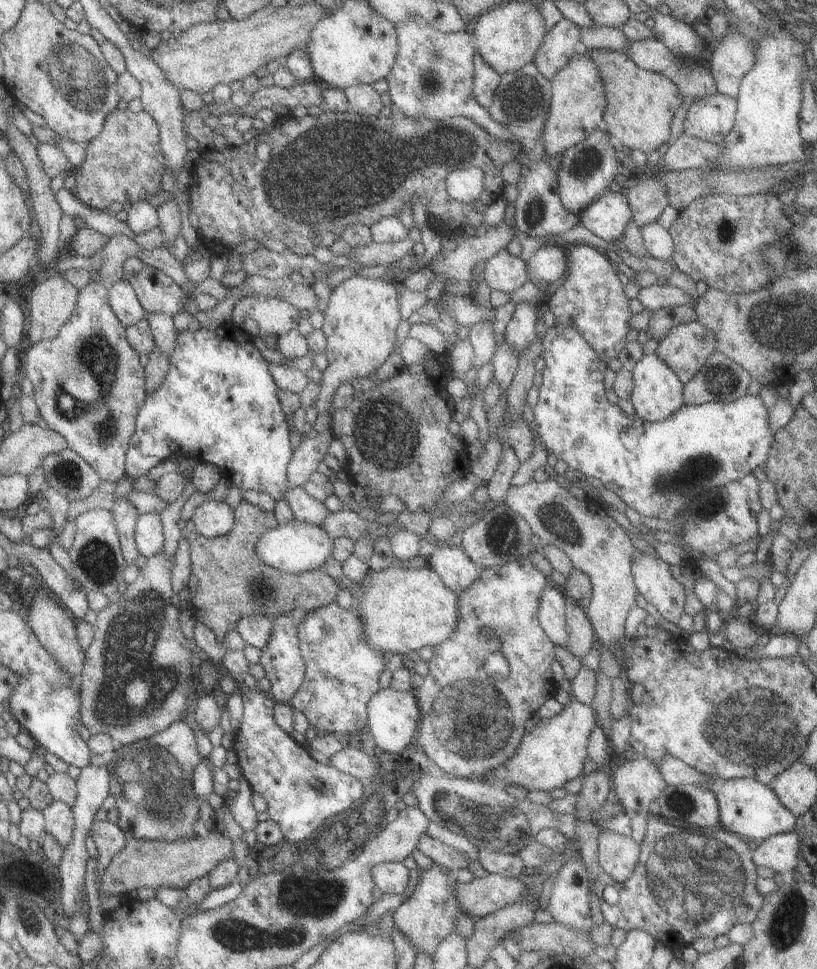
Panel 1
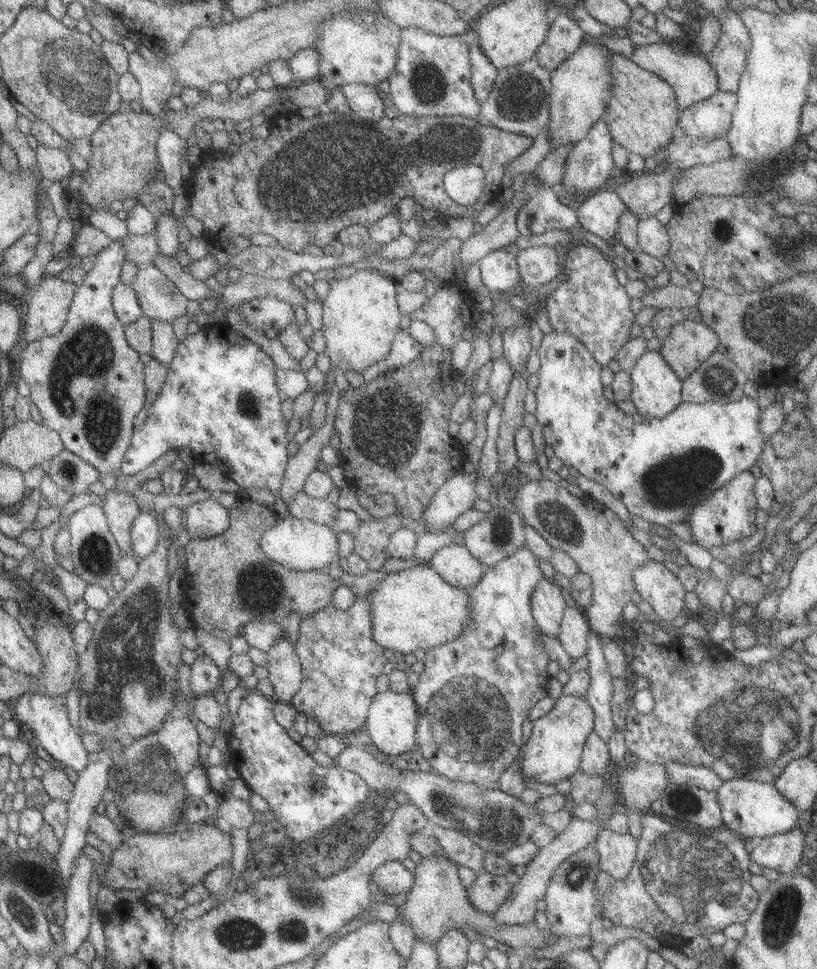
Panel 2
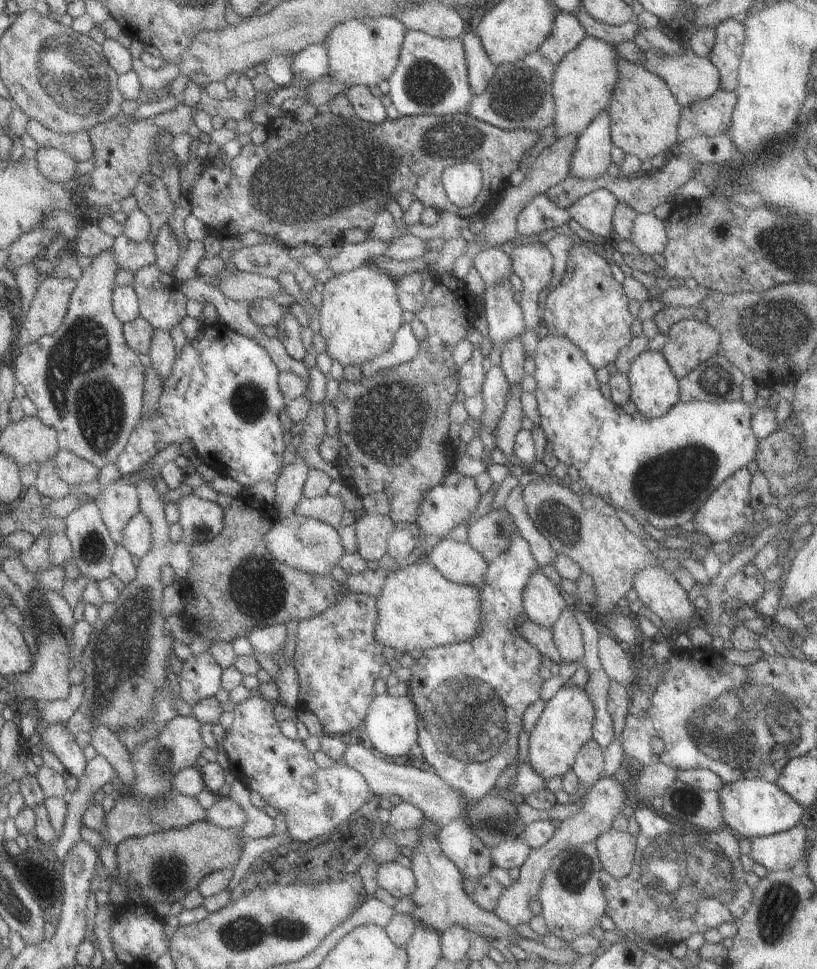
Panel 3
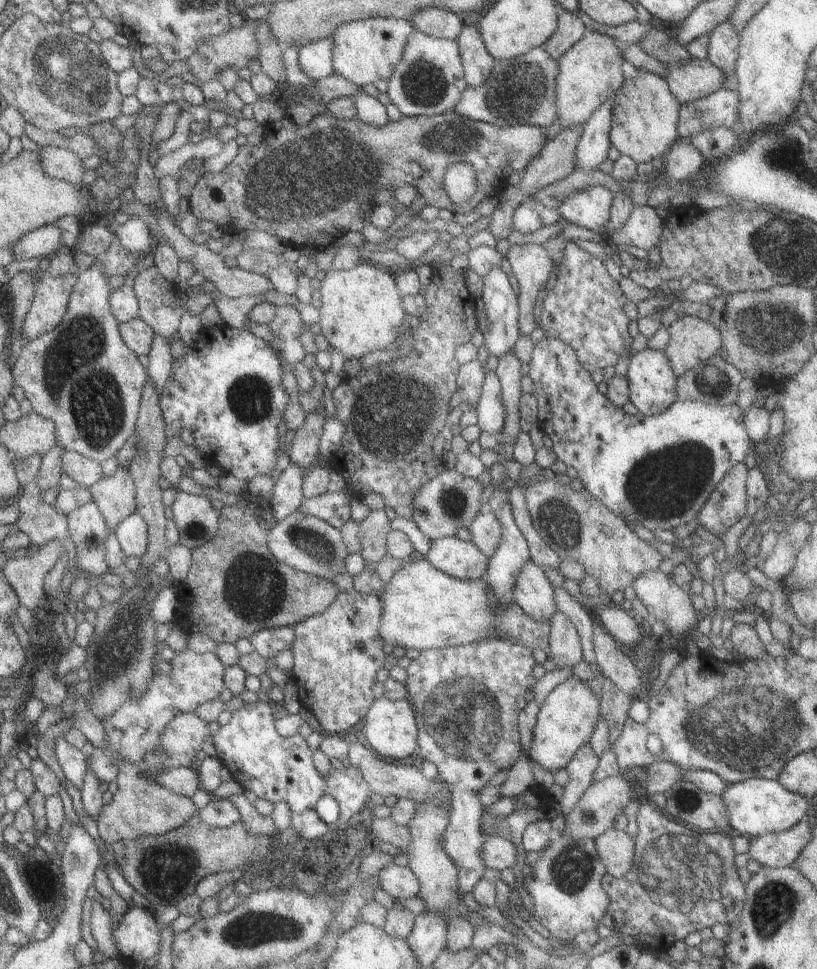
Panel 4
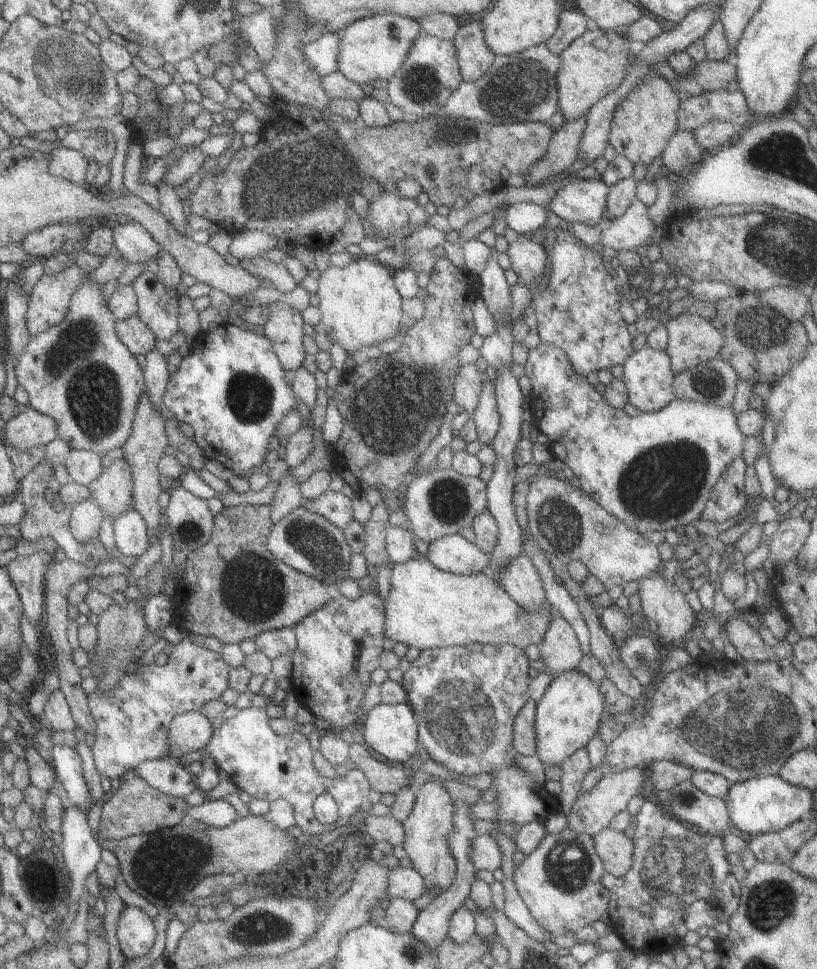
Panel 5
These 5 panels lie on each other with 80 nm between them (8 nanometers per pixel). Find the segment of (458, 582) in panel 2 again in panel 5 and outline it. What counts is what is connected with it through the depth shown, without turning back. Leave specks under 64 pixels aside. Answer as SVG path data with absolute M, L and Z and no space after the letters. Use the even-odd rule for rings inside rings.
M459 533L430 542L425 557L431 566L456 575L484 572L488 562L488 555Z

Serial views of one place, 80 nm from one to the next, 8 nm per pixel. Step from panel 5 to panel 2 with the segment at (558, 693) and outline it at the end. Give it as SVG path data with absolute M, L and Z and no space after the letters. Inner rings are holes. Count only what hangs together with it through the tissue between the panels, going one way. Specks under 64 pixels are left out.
M559 694L551 710L533 721L529 738L520 747L519 773L525 781L555 785L579 771L580 754L593 728L593 713L589 703L581 697Z

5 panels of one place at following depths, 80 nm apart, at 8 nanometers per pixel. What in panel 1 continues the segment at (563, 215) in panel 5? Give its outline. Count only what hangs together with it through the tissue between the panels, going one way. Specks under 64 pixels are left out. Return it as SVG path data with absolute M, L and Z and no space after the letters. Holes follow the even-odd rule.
M607 188L577 214L577 222L613 245L618 243L631 217L631 209L623 194L611 192Z

